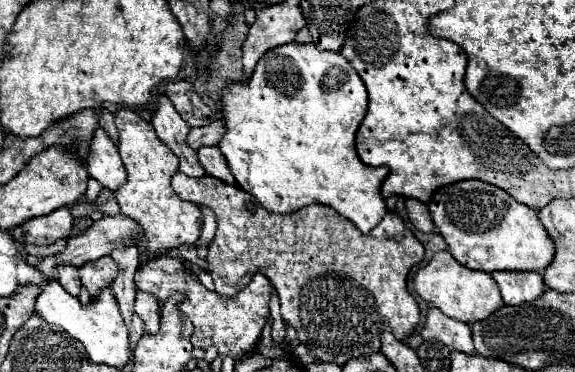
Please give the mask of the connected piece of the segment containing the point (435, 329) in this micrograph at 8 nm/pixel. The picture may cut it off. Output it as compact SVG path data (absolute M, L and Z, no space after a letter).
M429 308L425 326L421 328L421 336L425 340L439 340L447 346L453 346L459 352L473 354L473 340L471 340L471 328L461 322L445 316L439 308Z

